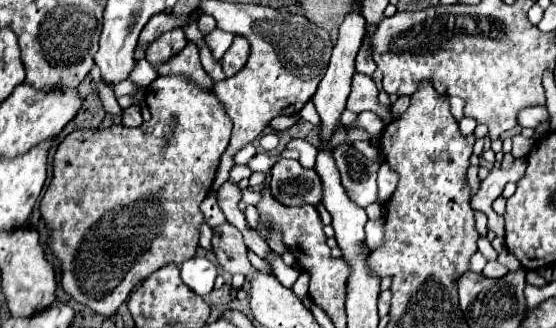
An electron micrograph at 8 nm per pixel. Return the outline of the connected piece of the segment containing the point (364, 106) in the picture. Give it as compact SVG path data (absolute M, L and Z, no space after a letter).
M356 73L352 79L352 93L348 97L348 105L346 109L354 111L354 113L362 113L362 111L376 111L380 117L384 117L388 111L380 111L378 105L378 89L376 83L372 81L372 77L368 75L360 75Z

